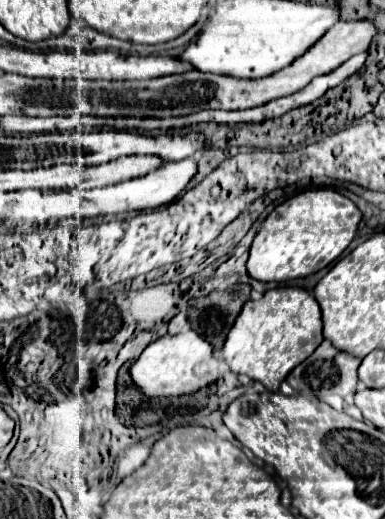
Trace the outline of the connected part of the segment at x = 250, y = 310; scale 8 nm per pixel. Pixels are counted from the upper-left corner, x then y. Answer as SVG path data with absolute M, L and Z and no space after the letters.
M277 286L263 294L259 300L243 304L235 324L231 326L225 344L223 360L231 372L247 374L259 380L267 390L279 390L291 368L301 364L323 342L321 310L317 300L299 286Z

